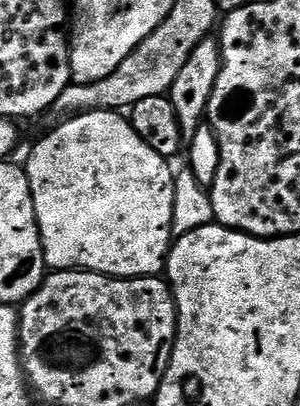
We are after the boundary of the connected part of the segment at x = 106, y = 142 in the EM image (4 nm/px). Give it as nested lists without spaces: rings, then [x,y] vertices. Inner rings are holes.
[[[86,110],[66,117],[62,126],[54,128],[50,134],[45,134],[33,146],[29,159],[23,162],[23,169],[27,180],[31,184],[31,196],[35,204],[35,216],[37,217],[37,230],[41,233],[43,244],[43,256],[46,267],[50,271],[55,270],[86,270],[96,274],[106,274],[108,278],[151,278],[160,275],[166,269],[169,256],[169,248],[173,245],[175,237],[172,228],[172,212],[175,201],[175,170],[169,166],[170,159],[159,156],[145,143],[135,132],[135,128],[129,123],[124,113],[116,110]]]

